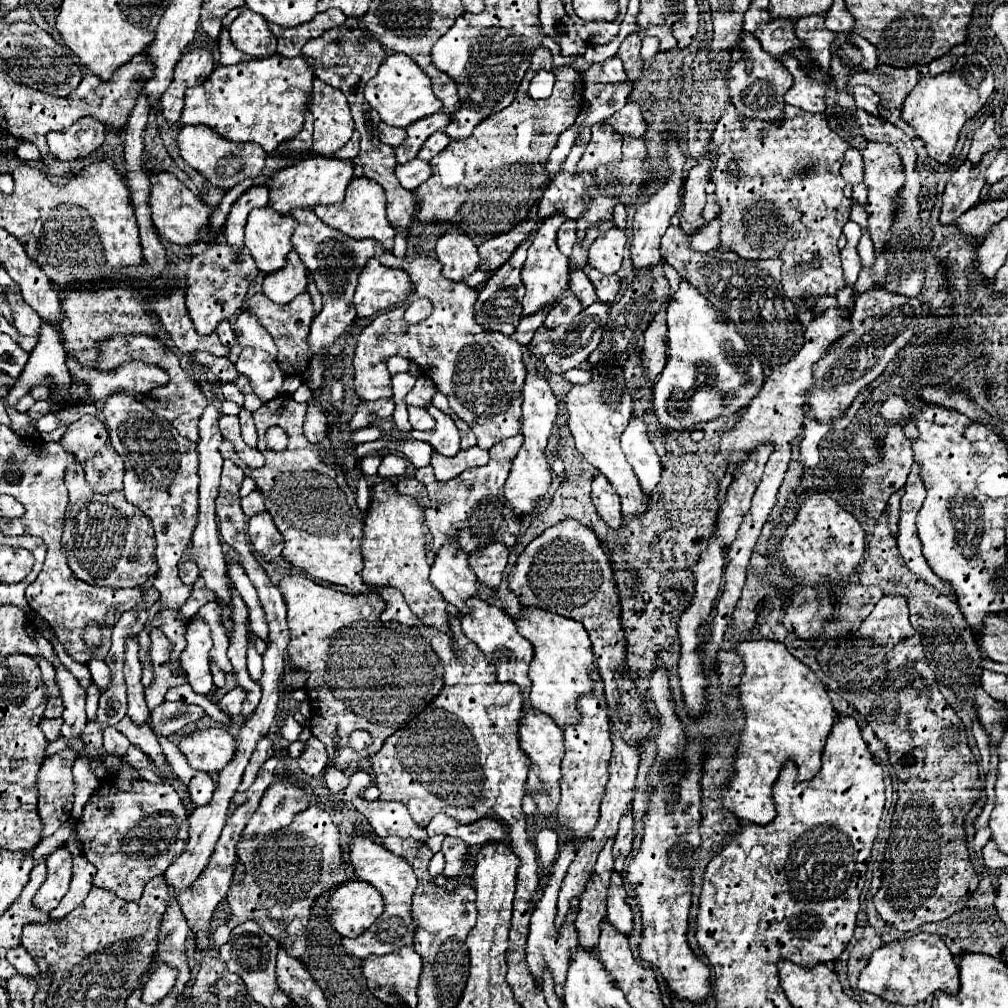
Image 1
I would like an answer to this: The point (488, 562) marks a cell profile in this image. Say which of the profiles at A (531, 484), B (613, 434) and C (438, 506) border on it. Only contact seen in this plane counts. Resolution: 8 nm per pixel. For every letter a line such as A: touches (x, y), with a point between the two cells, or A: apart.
A: apart
B: apart
C: touches (489, 544)

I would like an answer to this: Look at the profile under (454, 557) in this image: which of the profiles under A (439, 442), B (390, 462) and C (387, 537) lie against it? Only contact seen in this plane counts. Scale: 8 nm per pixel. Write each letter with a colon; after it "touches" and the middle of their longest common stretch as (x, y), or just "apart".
A: apart
B: apart
C: touches (434, 586)

